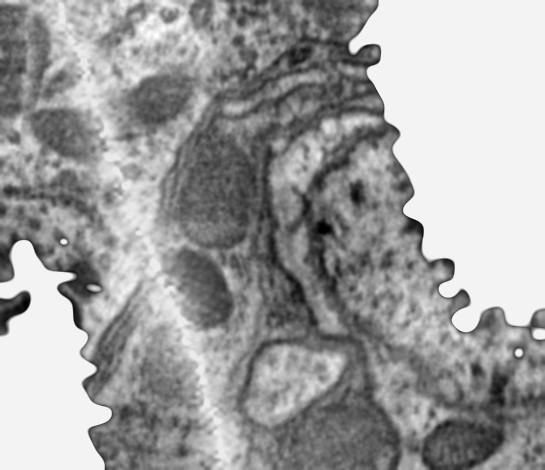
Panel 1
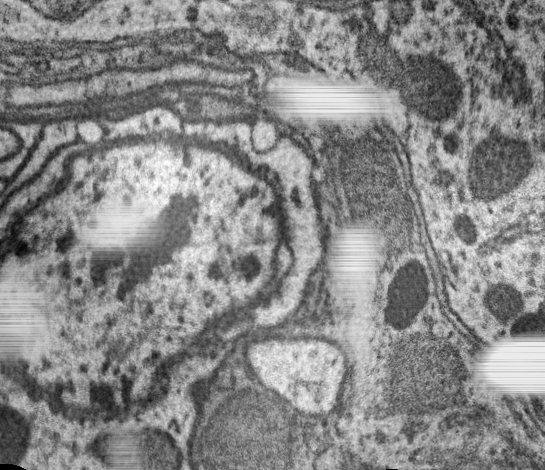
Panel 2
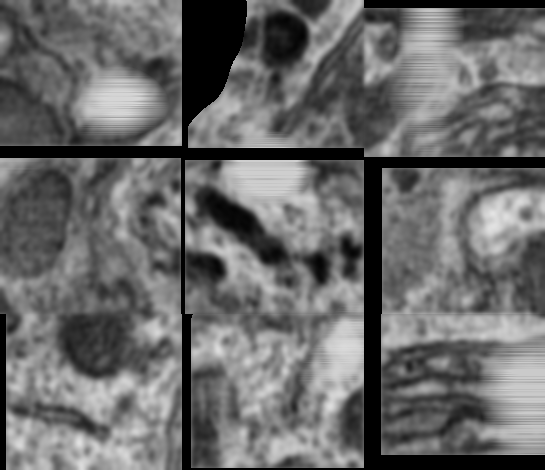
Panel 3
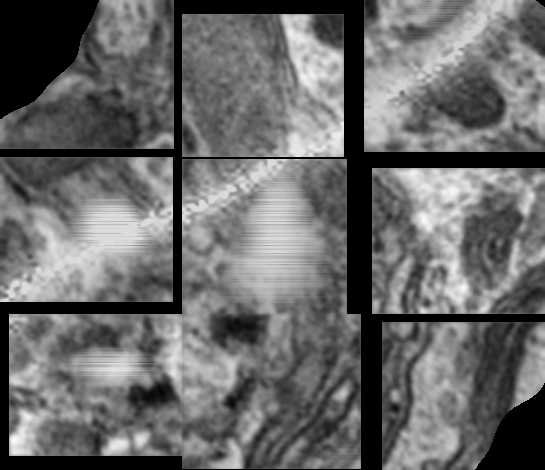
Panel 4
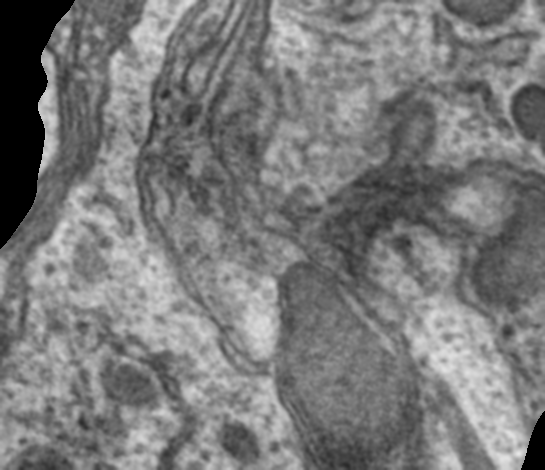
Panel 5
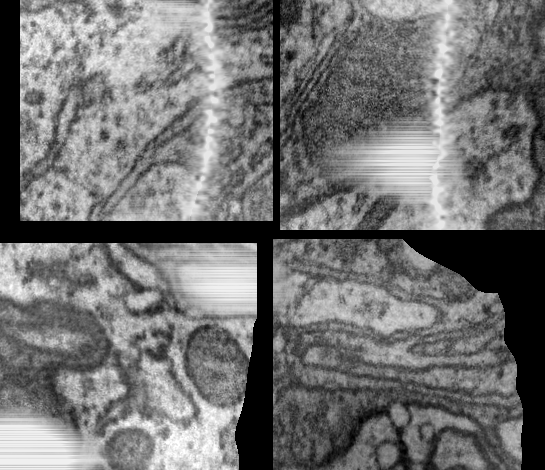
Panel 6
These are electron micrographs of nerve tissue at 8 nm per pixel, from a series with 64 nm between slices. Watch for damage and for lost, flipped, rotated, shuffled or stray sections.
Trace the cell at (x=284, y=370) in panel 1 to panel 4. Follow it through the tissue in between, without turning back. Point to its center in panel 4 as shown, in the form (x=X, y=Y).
(x=162, y=164)

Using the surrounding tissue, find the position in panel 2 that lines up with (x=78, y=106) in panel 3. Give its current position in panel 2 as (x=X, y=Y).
(x=173, y=416)

